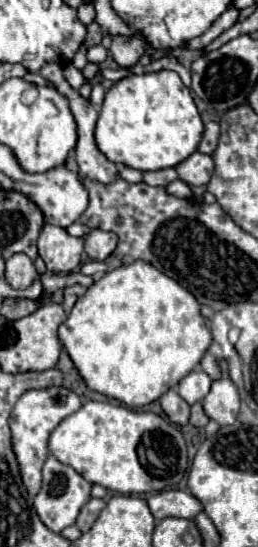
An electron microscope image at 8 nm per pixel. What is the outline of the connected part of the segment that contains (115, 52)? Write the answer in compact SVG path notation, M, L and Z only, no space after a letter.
M117 35L111 41L109 47L111 57L117 61L119 67L131 67L135 63L139 63L139 59L145 55L145 45L141 39L137 37L125 37L125 35Z

